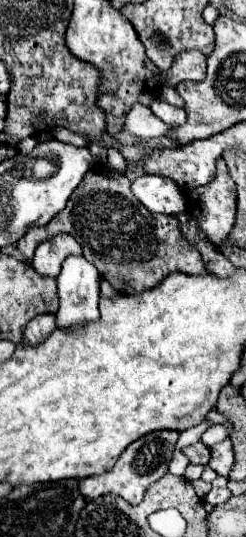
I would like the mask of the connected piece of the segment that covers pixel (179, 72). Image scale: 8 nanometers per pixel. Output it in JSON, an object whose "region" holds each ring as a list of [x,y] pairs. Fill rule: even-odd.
{"region":[[[196,50],[182,52],[168,72],[160,72],[160,80],[170,86],[180,84],[182,80],[204,80],[204,78],[206,78],[206,56]]]}

